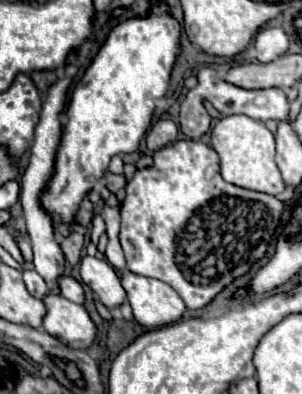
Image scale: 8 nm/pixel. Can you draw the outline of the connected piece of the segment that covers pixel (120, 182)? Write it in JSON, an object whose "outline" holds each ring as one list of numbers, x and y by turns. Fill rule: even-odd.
{"outline":[[110,171,104,173,104,179,106,179,106,187,108,187,112,193,116,193,118,189,122,189,122,187,126,185,124,175,114,175,114,173,110,173]]}

